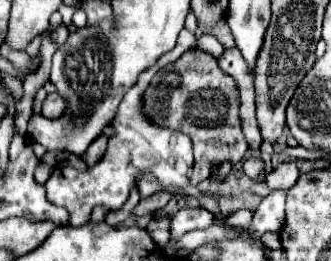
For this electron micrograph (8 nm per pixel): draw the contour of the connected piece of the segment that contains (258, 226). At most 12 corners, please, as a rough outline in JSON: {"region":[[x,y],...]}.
{"region":[[286,189],[260,201],[250,231],[260,237],[282,227]]}

